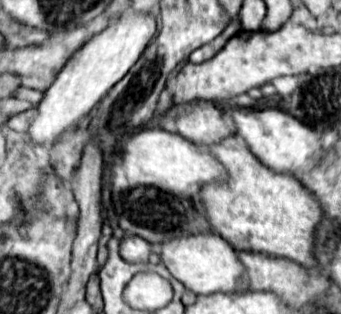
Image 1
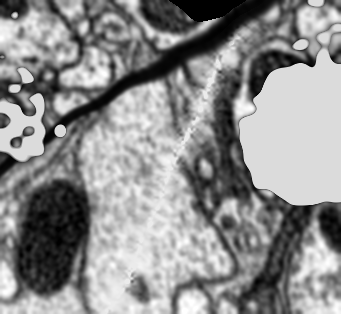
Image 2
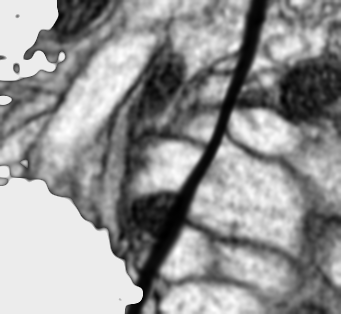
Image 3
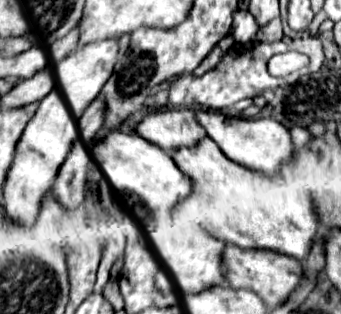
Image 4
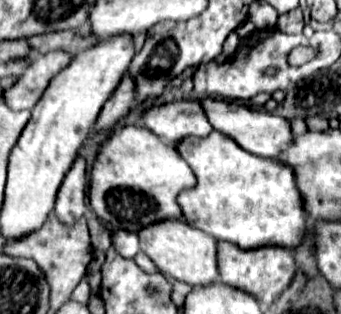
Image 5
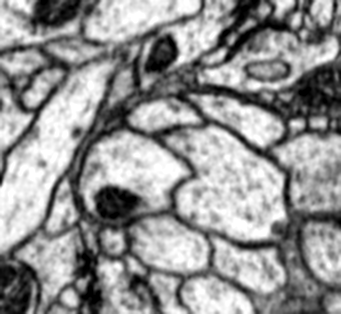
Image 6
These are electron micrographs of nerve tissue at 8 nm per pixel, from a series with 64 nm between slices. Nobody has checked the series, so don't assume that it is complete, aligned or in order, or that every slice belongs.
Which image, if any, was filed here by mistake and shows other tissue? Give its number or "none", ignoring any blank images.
2

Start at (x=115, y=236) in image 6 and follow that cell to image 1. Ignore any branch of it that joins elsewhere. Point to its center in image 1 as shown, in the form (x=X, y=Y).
(x=135, y=250)

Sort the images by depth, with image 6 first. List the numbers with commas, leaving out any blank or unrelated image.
6, 5, 4, 3, 1

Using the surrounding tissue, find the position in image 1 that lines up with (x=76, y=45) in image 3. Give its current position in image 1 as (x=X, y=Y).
(x=67, y=39)

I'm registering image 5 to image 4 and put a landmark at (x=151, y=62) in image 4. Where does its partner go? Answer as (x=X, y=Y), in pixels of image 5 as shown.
(x=172, y=52)

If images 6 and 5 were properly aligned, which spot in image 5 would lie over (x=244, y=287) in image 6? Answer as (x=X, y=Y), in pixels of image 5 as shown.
(x=243, y=289)

